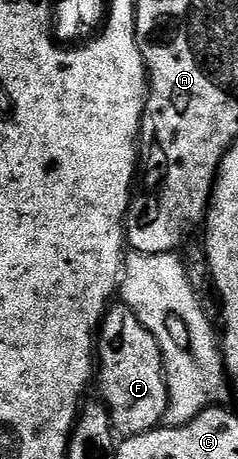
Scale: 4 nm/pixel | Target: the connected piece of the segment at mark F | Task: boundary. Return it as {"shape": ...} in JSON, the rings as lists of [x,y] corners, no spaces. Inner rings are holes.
{"shape":[[[113,303],[105,310],[104,317],[101,318],[100,326],[97,330],[95,338],[95,389],[99,394],[100,400],[103,402],[106,409],[109,410],[109,418],[113,424],[114,434],[120,435],[122,438],[134,437],[135,435],[141,435],[147,431],[158,428],[165,420],[165,412],[169,406],[169,388],[165,382],[165,360],[163,355],[159,351],[159,343],[155,339],[155,335],[151,335],[151,331],[147,331],[147,327],[143,327],[143,323],[139,323],[139,319],[134,315],[131,310],[123,303]]]}

